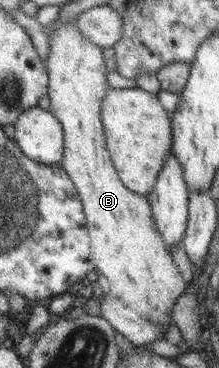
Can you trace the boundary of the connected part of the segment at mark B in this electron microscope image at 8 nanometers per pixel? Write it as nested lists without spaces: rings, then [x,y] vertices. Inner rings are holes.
[[[71,16],[66,22],[61,22],[55,30],[50,30],[48,34],[46,96],[49,108],[47,111],[57,118],[63,130],[64,144],[59,165],[72,181],[83,206],[90,256],[95,262],[93,269],[107,280],[110,294],[119,298],[126,306],[133,308],[144,320],[157,324],[165,333],[170,324],[168,318],[172,305],[185,291],[187,282],[180,277],[178,267],[174,265],[172,256],[155,227],[147,199],[126,189],[109,161],[100,118],[101,100],[110,88],[106,83],[107,71],[104,67],[102,48],[92,45],[92,42],[77,31],[75,18],[76,16]]]

